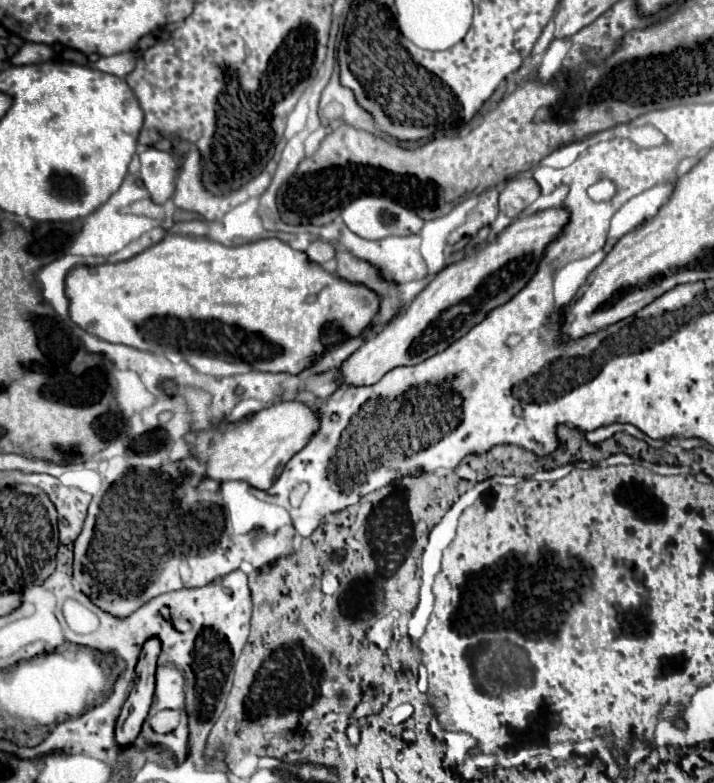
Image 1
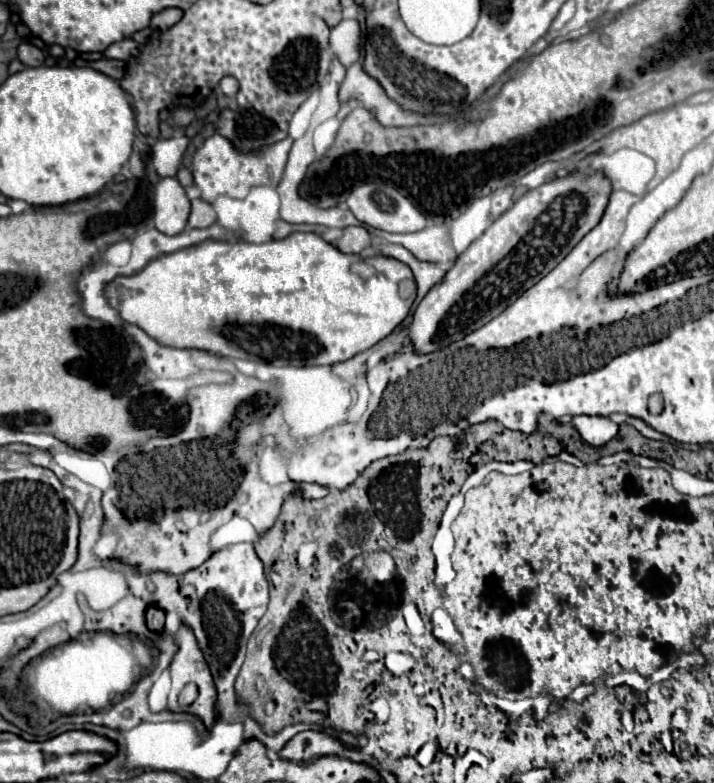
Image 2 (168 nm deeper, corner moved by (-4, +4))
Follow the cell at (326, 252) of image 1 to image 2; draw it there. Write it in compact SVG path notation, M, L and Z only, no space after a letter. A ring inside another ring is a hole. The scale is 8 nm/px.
M348 226L344 228L344 234L340 240L334 242L342 252L346 254L362 254L372 244L372 236L364 226Z

